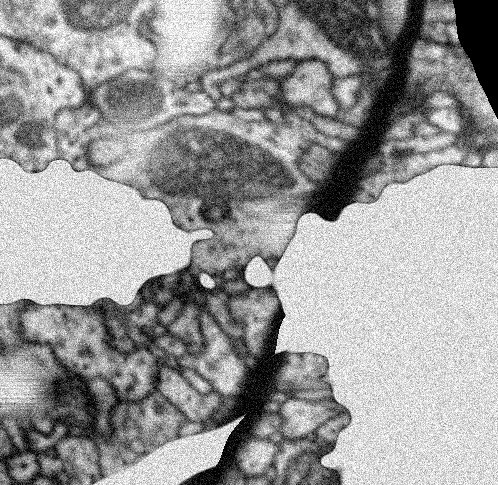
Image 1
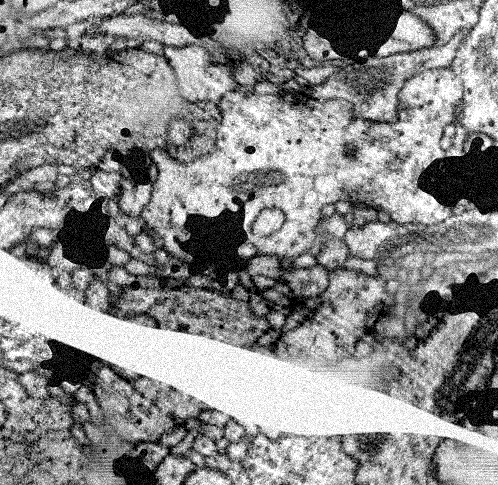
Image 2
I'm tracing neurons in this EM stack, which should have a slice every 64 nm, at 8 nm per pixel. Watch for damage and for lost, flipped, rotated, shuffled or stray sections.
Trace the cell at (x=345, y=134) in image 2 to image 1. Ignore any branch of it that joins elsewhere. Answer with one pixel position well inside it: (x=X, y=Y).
(x=217, y=189)

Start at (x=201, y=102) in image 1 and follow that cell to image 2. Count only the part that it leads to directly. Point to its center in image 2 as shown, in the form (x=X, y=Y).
(x=369, y=84)

